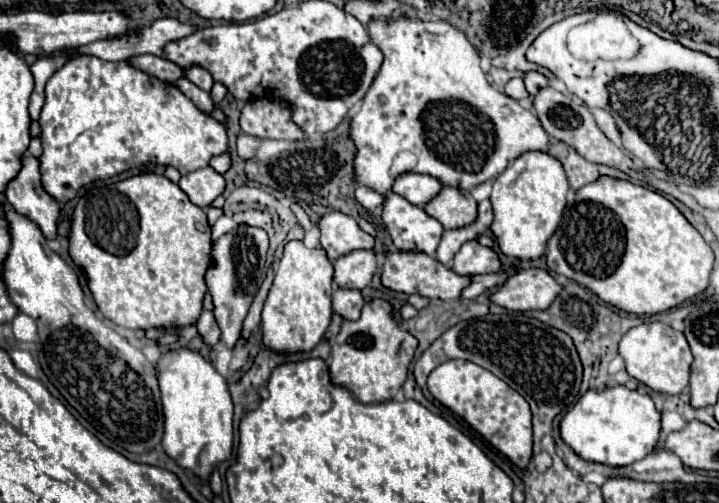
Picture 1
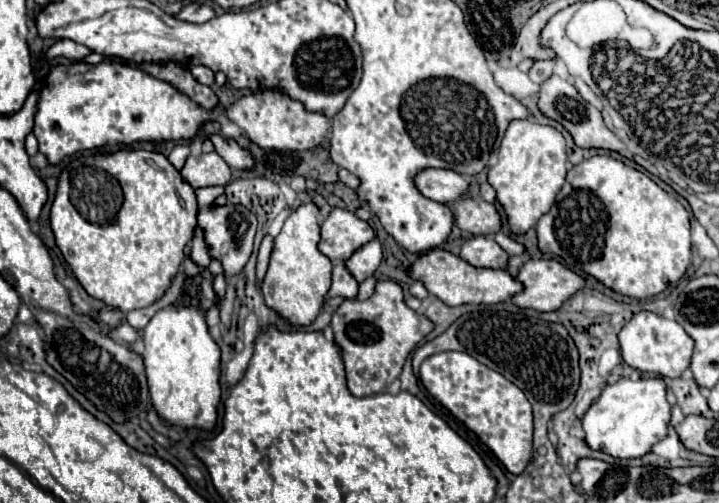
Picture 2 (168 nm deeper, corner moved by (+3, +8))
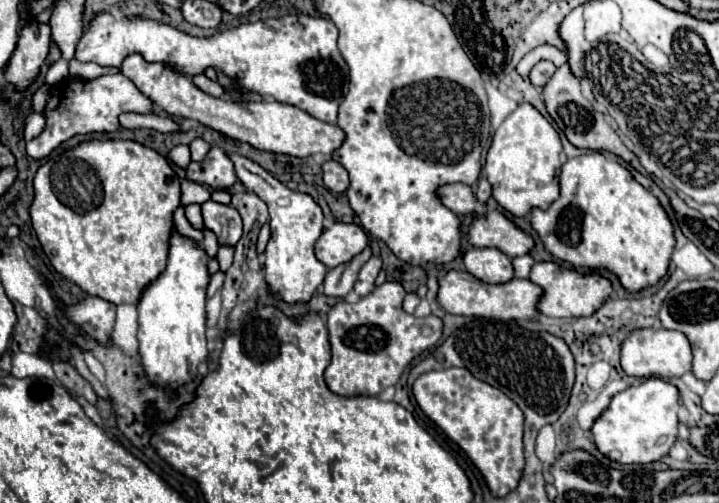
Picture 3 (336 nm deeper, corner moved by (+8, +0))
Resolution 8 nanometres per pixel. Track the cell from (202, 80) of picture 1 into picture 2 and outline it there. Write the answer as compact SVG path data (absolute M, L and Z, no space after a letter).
M193 66L191 72L193 72L193 76L195 76L201 84L207 84L207 86L213 86L213 84L215 84L215 74L213 74L207 66Z

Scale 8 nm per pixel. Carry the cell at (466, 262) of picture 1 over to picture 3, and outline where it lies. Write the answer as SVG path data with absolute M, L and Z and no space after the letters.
M470 248L462 260L466 270L482 282L502 284L514 278L510 258L498 248Z

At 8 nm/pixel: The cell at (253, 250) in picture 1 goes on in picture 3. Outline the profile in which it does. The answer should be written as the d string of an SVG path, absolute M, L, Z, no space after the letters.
M208 200L202 204L202 216L204 226L216 234L220 246L236 246L242 238L242 218L232 206Z

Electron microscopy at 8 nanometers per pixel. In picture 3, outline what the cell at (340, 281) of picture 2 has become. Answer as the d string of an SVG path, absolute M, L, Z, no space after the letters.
M366 248L364 252L360 252L358 256L354 256L350 262L346 264L340 264L332 270L328 270L326 274L326 280L322 284L322 292L326 296L334 296L334 298L344 298L356 284L356 276L358 276L358 270L362 268L362 264L372 256L370 248Z

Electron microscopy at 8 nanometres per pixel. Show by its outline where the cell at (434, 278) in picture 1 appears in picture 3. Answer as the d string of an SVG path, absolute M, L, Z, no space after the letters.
M448 270L438 280L438 304L448 314L462 314L462 316L484 316L484 318L496 318L496 320L526 320L526 318L538 318L536 302L542 296L542 288L532 284L530 280L512 278L504 284L486 284L482 280L476 280L470 272L460 270Z

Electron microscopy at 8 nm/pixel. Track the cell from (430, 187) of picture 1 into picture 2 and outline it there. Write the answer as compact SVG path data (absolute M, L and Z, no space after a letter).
M437 168L421 170L415 176L415 184L423 196L443 204L457 202L469 190L469 182L465 180L465 176L453 170L437 170Z

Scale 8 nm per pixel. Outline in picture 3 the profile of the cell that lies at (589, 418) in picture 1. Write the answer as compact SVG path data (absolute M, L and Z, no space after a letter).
M648 378L648 380L644 380L644 384L630 386L630 388L626 388L624 392L616 394L612 398L610 406L596 418L596 422L592 426L594 444L604 456L608 456L610 460L620 462L620 464L650 464L650 462L656 462L662 456L666 456L670 446L676 442L678 408L680 408L678 406L678 388L672 386L666 380Z

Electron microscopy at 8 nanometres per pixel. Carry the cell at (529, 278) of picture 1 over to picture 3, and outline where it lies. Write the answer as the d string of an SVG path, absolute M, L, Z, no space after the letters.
M538 262L538 264L534 264L532 272L530 272L530 280L544 290L544 294L540 296L540 300L536 304L538 312L542 316L550 316L550 318L590 316L592 312L596 312L596 308L600 308L600 304L612 292L612 286L606 278L602 278L598 274L582 276L576 270L560 268L560 264L556 264L556 262Z

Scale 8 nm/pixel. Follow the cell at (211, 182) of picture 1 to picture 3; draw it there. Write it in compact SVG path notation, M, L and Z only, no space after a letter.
M210 148L210 154L202 162L190 162L186 168L186 178L212 190L228 190L236 182L234 164L222 148Z

